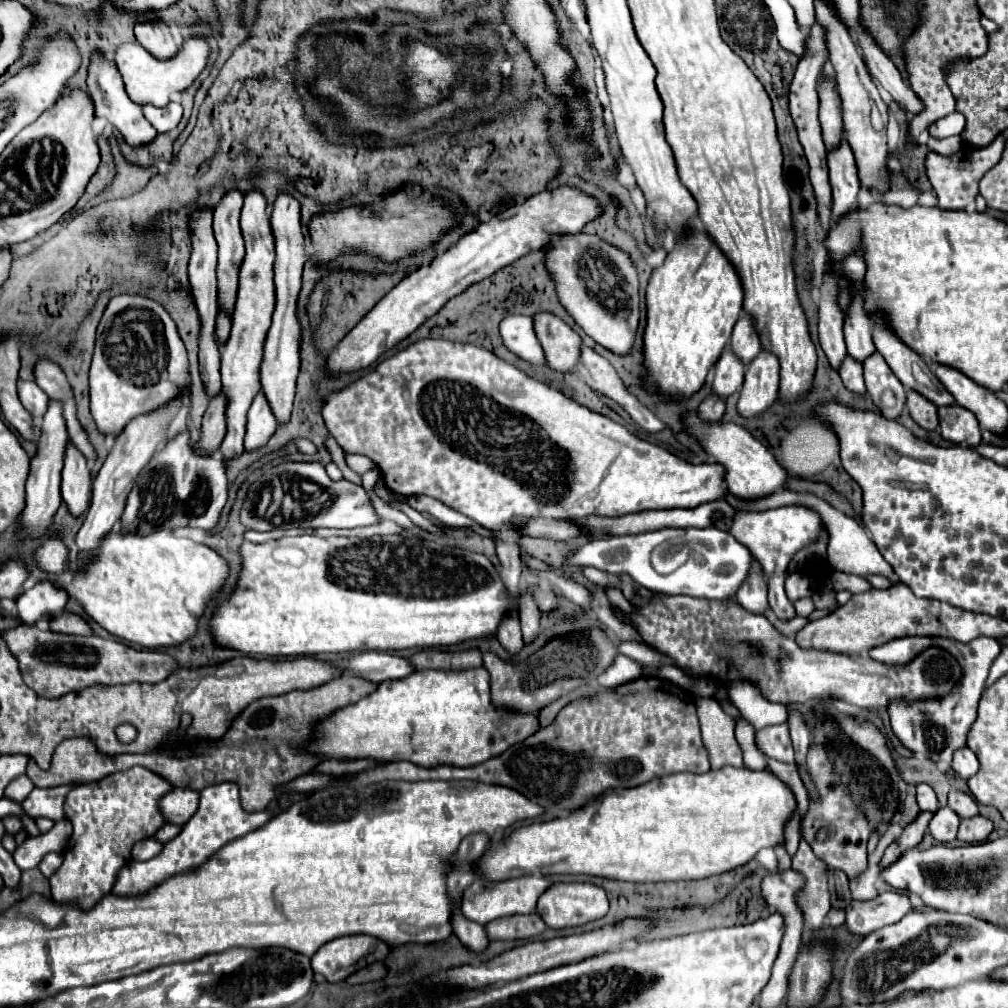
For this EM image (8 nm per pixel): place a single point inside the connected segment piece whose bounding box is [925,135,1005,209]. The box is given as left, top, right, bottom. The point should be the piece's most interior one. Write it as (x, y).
(955, 178)

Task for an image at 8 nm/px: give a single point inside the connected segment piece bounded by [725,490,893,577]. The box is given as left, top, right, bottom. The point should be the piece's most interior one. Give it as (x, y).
(850, 550)

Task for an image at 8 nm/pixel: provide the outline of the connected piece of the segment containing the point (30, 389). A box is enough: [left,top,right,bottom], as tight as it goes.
[17,379,49,421]

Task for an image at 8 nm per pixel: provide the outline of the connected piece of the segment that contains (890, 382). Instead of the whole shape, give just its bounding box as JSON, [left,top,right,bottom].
[863,351,905,419]

